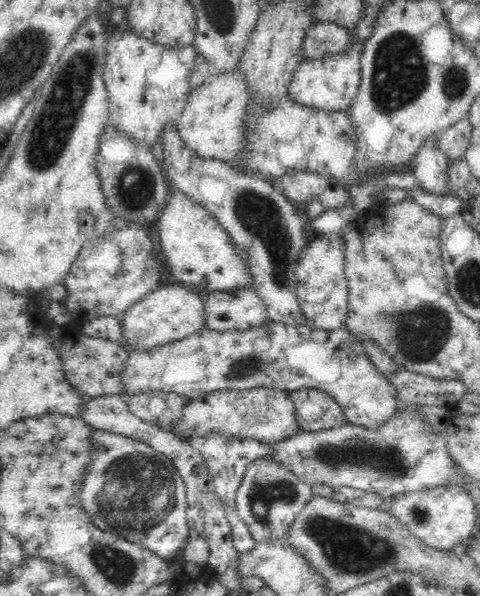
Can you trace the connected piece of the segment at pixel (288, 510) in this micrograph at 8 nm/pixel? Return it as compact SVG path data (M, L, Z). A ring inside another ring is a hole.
M265 456L247 467L240 488L236 491L236 509L238 517L247 525L257 544L277 542L286 539L290 526L309 504L311 497L312 486L277 463L272 456Z

